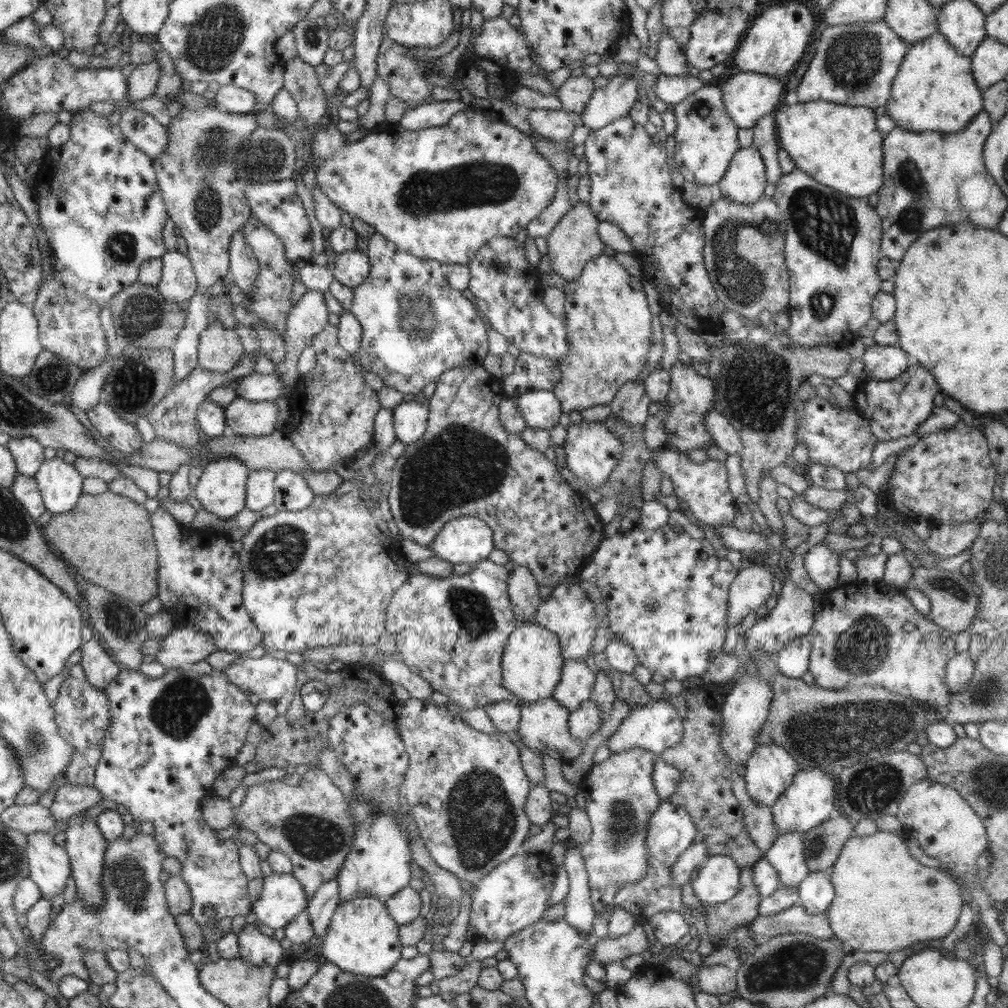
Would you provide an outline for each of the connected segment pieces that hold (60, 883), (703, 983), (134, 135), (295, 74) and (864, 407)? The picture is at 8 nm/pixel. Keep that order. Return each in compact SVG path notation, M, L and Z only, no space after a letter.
M54 832L27 835L26 858L29 877L38 885L41 896L52 900L63 892L71 876L71 864L65 847L54 842Z
M722 964L701 965L697 979L702 991L715 994L717 997L720 994L735 994L737 990L735 971Z
M132 106L124 112L119 121L122 134L147 154L152 160L166 152L168 142L167 128L153 116Z
M298 56L287 61L283 88L296 101L299 116L306 120L305 127L318 128L324 125L322 122L327 119L327 97L319 85L314 67Z
M912 361L910 366L898 377L890 380L865 380L860 383L854 392L854 402L858 409L865 413L865 417L870 423L872 434L878 441L892 440L902 438L902 436L910 436L914 434L917 428L933 413L934 396L941 392L934 375L917 362Z

